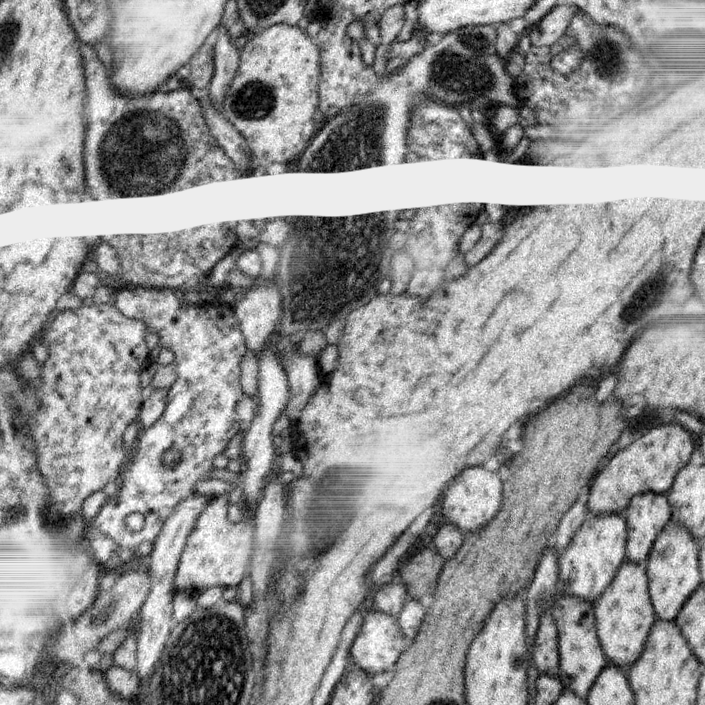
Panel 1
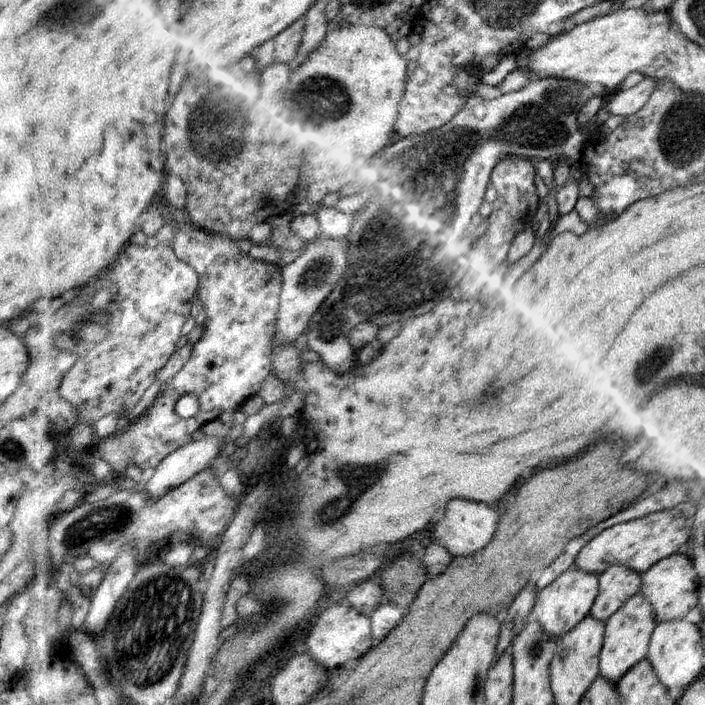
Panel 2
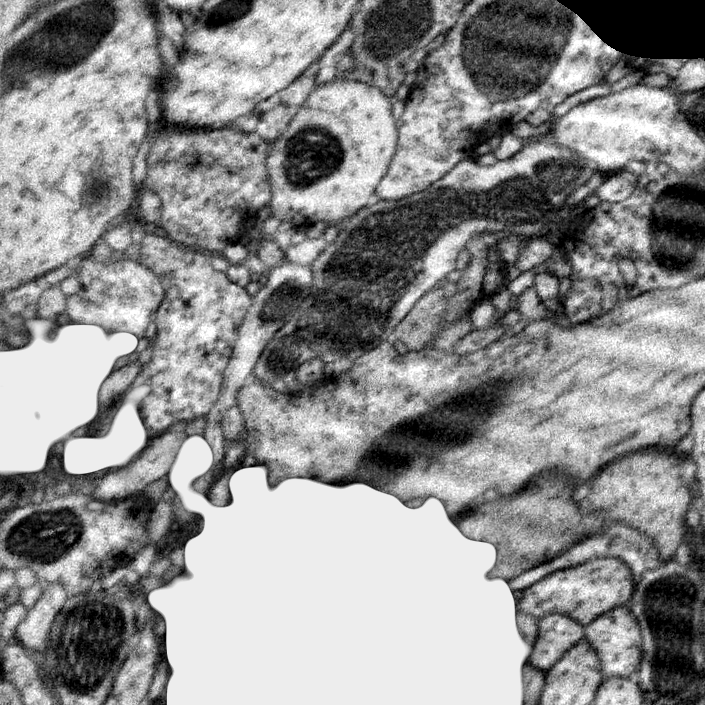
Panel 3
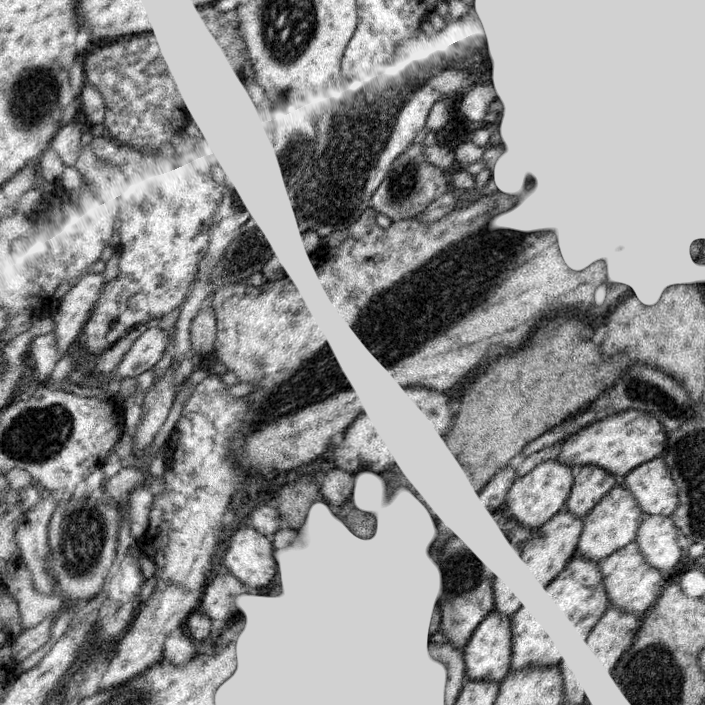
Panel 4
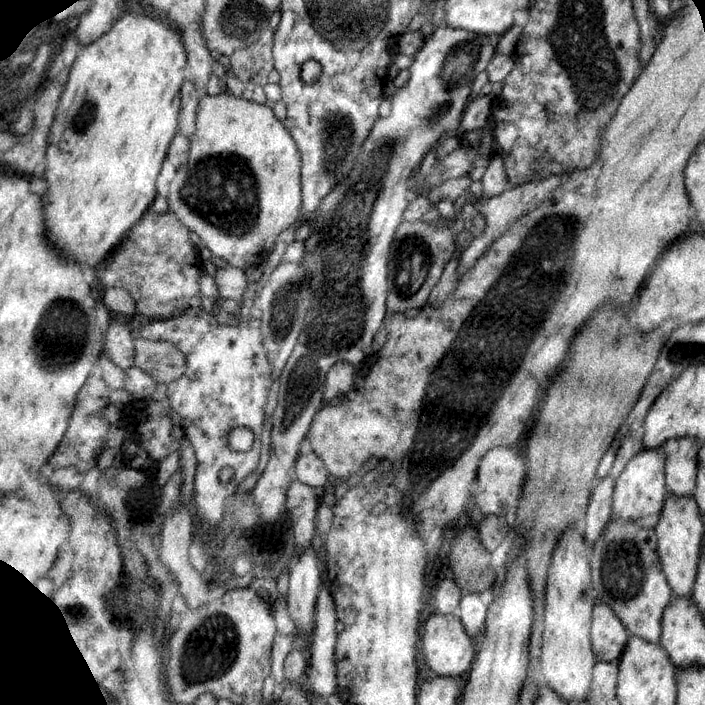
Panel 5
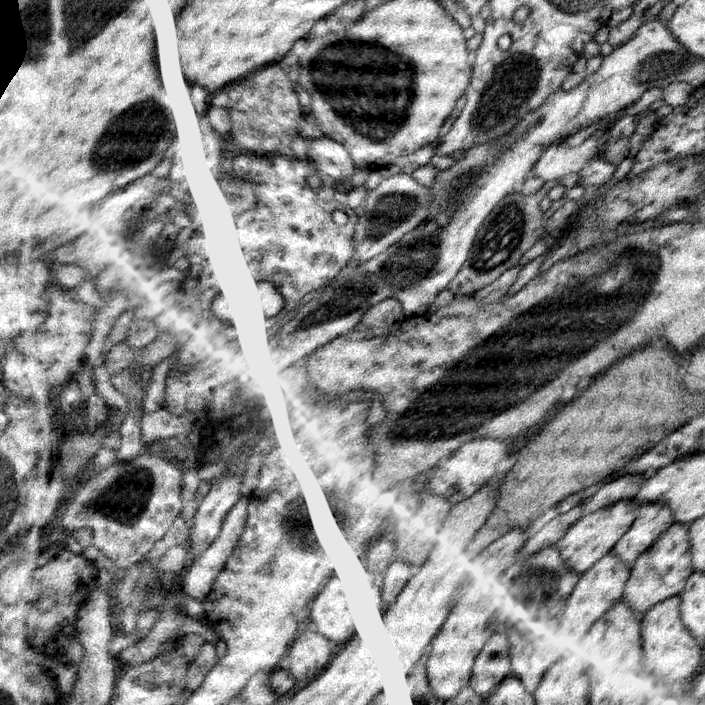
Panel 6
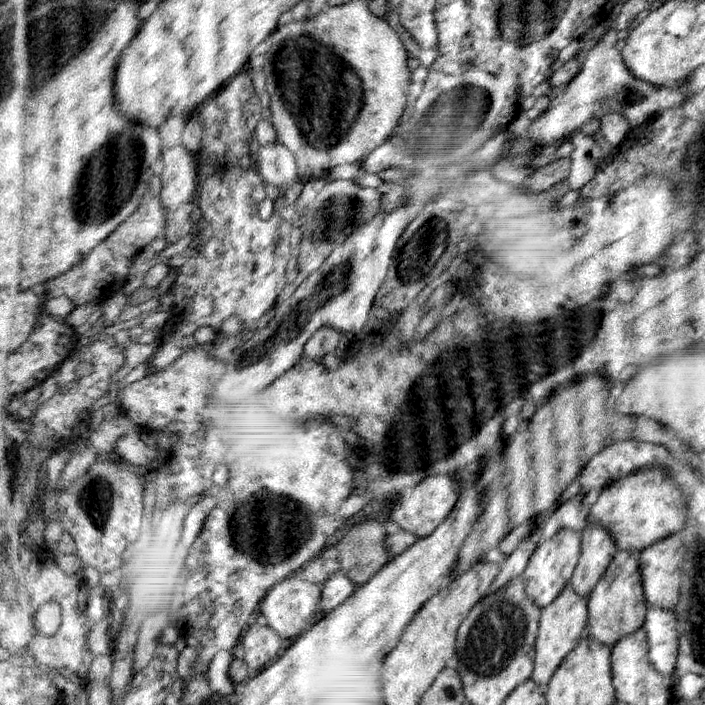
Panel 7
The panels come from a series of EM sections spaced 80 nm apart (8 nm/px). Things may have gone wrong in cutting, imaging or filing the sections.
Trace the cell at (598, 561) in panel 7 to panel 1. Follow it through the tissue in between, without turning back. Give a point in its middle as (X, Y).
(649, 514)

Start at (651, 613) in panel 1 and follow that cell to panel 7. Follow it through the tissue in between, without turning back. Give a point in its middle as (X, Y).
(563, 626)

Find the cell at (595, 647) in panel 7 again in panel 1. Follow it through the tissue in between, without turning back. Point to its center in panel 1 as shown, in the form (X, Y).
(666, 680)

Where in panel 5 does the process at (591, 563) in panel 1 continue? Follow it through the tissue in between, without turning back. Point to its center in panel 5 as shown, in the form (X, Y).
(642, 492)

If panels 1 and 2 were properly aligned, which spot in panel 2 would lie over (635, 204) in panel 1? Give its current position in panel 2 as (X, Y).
(666, 248)

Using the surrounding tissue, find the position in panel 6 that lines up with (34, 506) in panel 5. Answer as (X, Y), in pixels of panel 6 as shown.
(18, 279)

